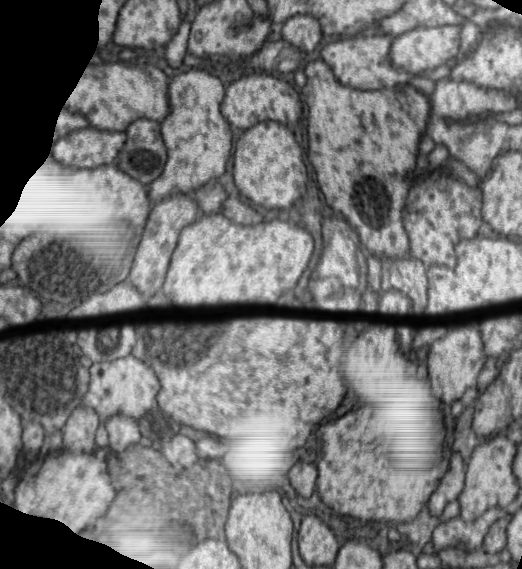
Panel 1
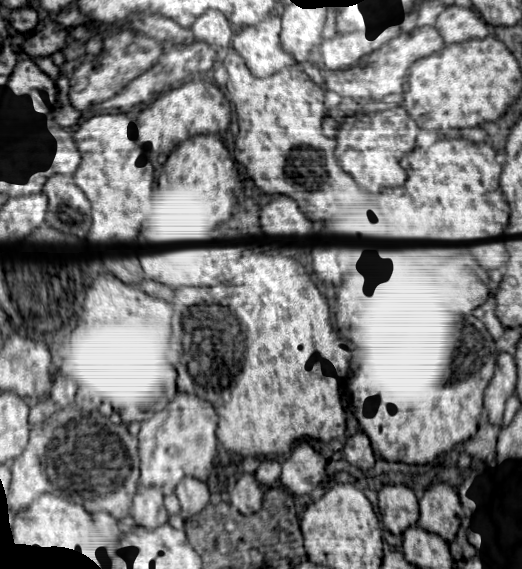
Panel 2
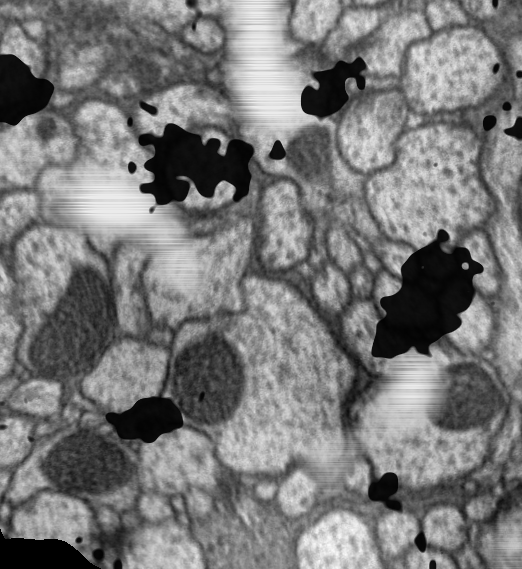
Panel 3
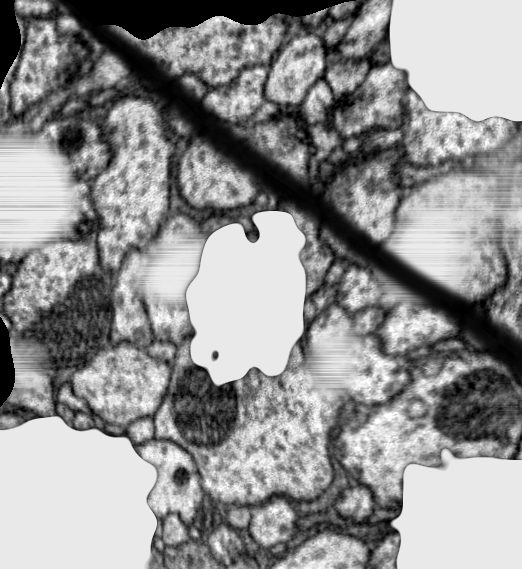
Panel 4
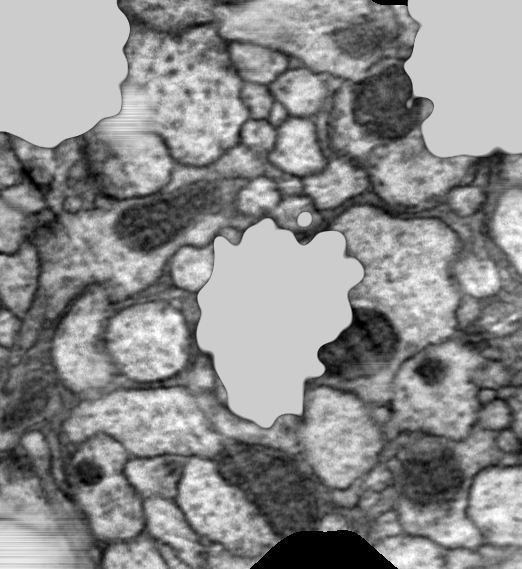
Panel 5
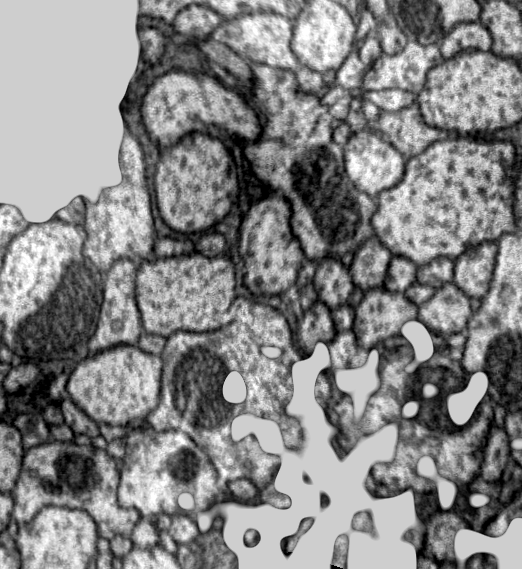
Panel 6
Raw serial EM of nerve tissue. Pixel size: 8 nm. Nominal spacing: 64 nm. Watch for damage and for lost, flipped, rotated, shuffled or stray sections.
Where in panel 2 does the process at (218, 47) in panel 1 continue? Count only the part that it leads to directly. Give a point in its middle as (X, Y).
(125, 60)

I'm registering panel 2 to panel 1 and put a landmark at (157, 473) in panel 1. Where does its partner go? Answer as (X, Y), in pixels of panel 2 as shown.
(230, 524)

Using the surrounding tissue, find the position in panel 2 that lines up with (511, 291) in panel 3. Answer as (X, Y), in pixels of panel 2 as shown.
(511, 266)

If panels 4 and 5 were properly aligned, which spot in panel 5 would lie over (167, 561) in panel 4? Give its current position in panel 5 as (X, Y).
(516, 382)

